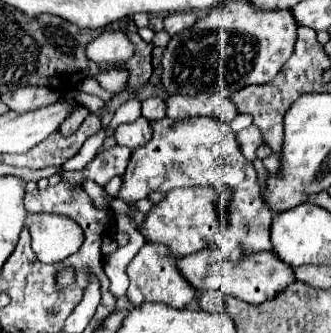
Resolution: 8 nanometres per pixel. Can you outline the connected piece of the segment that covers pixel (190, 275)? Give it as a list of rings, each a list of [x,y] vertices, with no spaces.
[[[201,249],[199,253],[181,257],[177,261],[179,271],[183,277],[197,289],[197,291],[209,291],[209,289],[219,289],[225,295],[233,295],[241,301],[247,303],[263,303],[271,297],[277,297],[287,285],[295,281],[295,273],[291,265],[283,265],[279,257],[275,257],[273,251],[263,251],[255,253],[251,257],[245,257],[241,263],[231,263],[231,261],[219,261],[211,265],[211,251]]]

